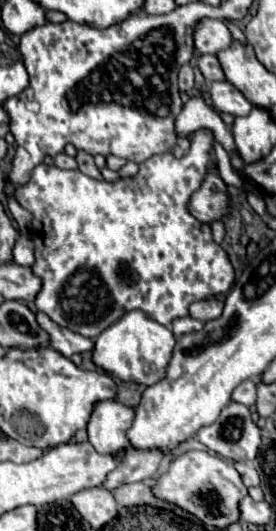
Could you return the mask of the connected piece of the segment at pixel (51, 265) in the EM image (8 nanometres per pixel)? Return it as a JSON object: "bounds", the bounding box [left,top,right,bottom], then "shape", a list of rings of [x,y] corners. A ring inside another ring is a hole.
{"bounds":[16,130,234,340],"shape":[[[198,130],[194,136],[192,136],[192,142],[190,142],[190,152],[184,156],[184,158],[174,158],[170,152],[168,154],[156,154],[152,158],[148,158],[148,162],[142,162],[140,164],[140,172],[138,176],[134,178],[120,178],[118,182],[106,182],[106,180],[94,180],[94,178],[88,178],[86,174],[82,174],[80,170],[60,170],[56,166],[50,166],[50,164],[38,164],[34,170],[32,170],[32,176],[28,180],[28,184],[20,186],[16,190],[16,198],[20,202],[22,208],[30,210],[34,220],[32,220],[32,226],[34,226],[34,232],[36,236],[42,240],[42,242],[36,242],[36,262],[34,262],[34,274],[42,278],[42,290],[40,294],[36,296],[36,308],[44,314],[48,314],[48,318],[52,318],[56,324],[76,332],[76,334],[82,334],[86,338],[92,338],[96,340],[98,334],[102,330],[106,330],[110,324],[114,324],[122,314],[130,312],[130,310],[142,310],[146,312],[150,318],[154,318],[156,322],[164,324],[164,326],[170,326],[172,320],[180,318],[180,316],[188,316],[188,306],[196,300],[204,300],[204,298],[210,298],[210,296],[216,296],[216,294],[226,294],[230,290],[230,286],[234,284],[234,268],[226,256],[226,252],[212,240],[212,232],[210,232],[210,226],[208,224],[202,224],[198,222],[188,210],[186,210],[186,204],[188,204],[188,198],[192,196],[192,192],[196,192],[208,172],[208,150],[212,146],[212,134],[208,130]]]}

